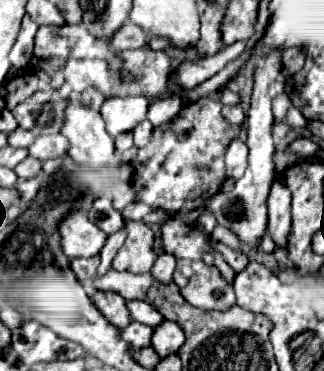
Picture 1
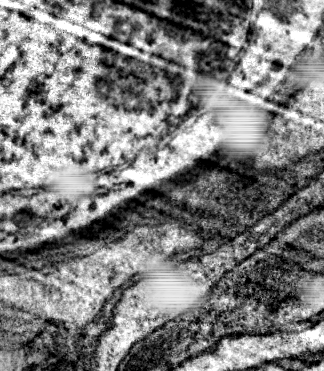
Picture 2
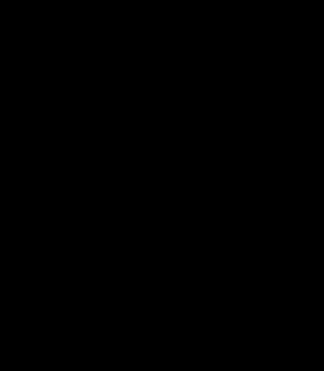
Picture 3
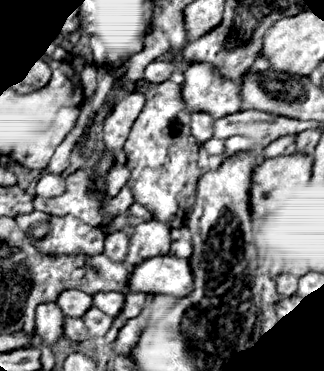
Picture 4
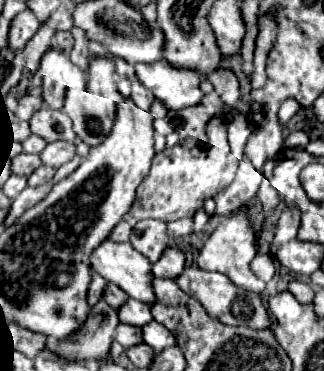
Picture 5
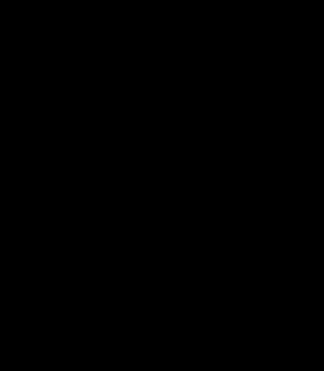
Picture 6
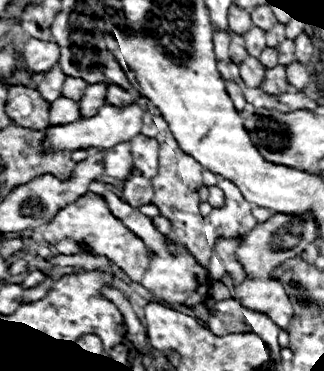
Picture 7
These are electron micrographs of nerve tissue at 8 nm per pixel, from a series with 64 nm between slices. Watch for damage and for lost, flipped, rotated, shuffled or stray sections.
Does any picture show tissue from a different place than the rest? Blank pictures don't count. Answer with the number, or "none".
2

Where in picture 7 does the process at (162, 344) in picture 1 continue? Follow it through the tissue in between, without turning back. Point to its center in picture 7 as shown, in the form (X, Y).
(62, 110)

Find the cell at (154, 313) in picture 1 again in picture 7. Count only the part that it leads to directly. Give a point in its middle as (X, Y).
(92, 97)

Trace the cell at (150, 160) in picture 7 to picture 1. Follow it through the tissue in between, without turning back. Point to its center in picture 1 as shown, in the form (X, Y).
(136, 256)

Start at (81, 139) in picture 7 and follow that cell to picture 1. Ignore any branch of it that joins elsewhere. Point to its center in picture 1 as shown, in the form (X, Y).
(79, 237)

